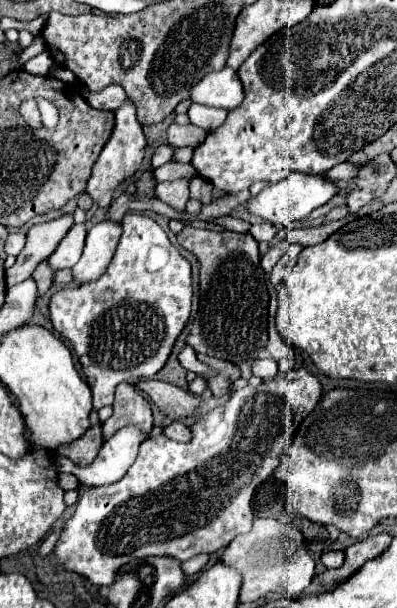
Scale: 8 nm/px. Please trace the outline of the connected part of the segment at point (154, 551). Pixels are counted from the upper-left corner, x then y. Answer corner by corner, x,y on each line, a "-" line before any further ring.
291,369
287,373
287,377
283,379
269,379
269,381
263,381
257,389
247,385
243,389
237,389
233,391
231,399
209,411
209,413
201,413
195,421
193,427
199,427
199,433
193,435
191,443
177,443
177,441
171,441
169,437
165,437
163,433
161,435
151,435
149,439
145,439
141,443
141,449
139,449
139,459
135,461
135,465
125,473
125,477
117,483
111,483
111,485
101,485
101,487
89,487
77,501
77,511
75,515
65,521
63,525
63,533
55,545
55,557
57,557
57,565
63,567
63,569
69,569
69,571
75,571
83,577
87,577
93,585
111,585
115,583
115,575
119,571
119,567
131,563
133,559
145,559
145,557
173,557
177,561
187,561
191,559
193,555
199,555
199,553
217,553
221,551
223,547
227,547
237,535
241,533
247,533
251,529
251,523
253,523
253,509
251,509
251,499
253,499
253,493
257,489
259,483
263,483
271,473
273,469
279,465
279,459
281,459
281,453
285,451
285,447
289,445
289,441
293,439
293,433
297,431
299,423
303,421
305,415
309,415
317,401
321,397
321,383
315,375
311,375
307,369

